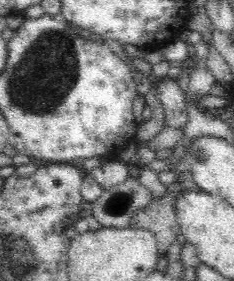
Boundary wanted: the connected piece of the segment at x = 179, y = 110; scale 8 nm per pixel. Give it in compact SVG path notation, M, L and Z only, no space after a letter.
M170 78L159 80L155 83L153 91L164 110L165 126L184 127L188 119L188 112L184 95L176 80Z

